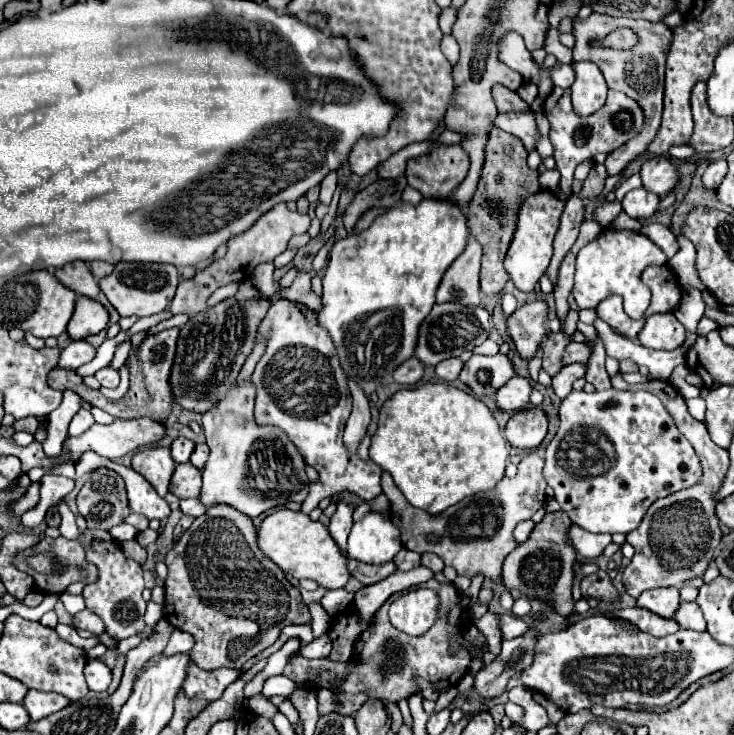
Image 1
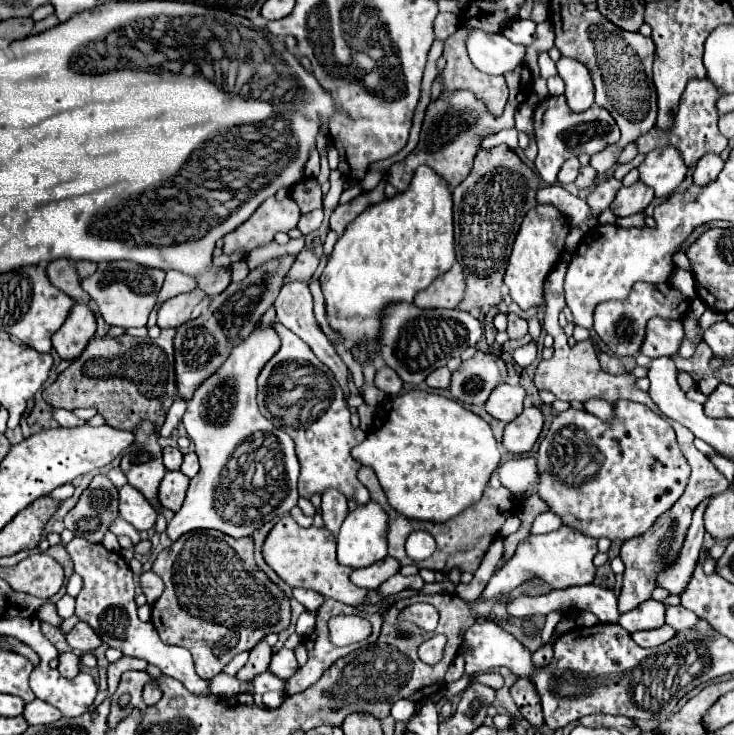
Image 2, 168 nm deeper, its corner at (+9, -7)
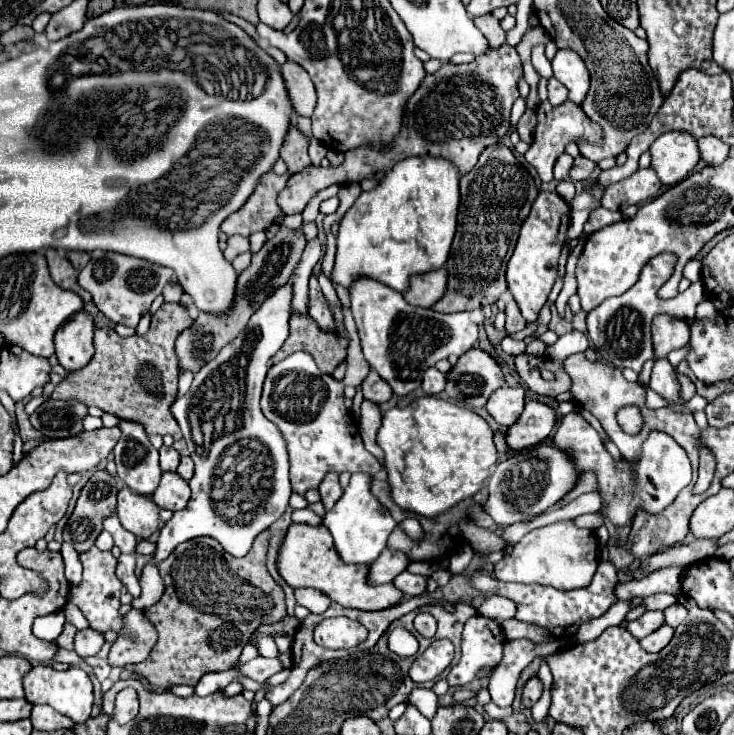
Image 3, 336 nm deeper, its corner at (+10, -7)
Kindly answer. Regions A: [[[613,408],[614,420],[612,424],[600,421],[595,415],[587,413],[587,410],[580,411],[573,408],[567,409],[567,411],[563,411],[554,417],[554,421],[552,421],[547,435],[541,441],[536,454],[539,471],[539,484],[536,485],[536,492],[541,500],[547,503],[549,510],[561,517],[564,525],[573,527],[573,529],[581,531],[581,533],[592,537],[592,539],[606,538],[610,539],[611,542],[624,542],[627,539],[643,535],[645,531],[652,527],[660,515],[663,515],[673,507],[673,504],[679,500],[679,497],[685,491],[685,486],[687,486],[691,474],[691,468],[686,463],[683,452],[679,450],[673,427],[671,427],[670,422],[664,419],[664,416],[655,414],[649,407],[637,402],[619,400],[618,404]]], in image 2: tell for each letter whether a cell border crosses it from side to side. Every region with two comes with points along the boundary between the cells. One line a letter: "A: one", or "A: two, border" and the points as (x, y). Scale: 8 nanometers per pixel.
A: one

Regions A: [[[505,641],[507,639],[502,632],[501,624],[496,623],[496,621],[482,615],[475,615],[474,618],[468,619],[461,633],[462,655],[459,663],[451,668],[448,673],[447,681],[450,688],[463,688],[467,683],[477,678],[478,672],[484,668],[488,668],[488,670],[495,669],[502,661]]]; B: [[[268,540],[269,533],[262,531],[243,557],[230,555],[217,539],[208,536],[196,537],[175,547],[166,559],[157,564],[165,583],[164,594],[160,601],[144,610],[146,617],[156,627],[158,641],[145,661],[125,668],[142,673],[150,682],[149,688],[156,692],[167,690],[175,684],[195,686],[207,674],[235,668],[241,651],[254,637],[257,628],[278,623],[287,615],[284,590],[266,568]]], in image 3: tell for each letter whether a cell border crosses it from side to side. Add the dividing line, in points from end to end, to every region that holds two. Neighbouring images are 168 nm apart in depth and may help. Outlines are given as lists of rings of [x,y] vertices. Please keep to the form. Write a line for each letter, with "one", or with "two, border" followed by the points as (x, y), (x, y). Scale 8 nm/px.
A: one
B: one

